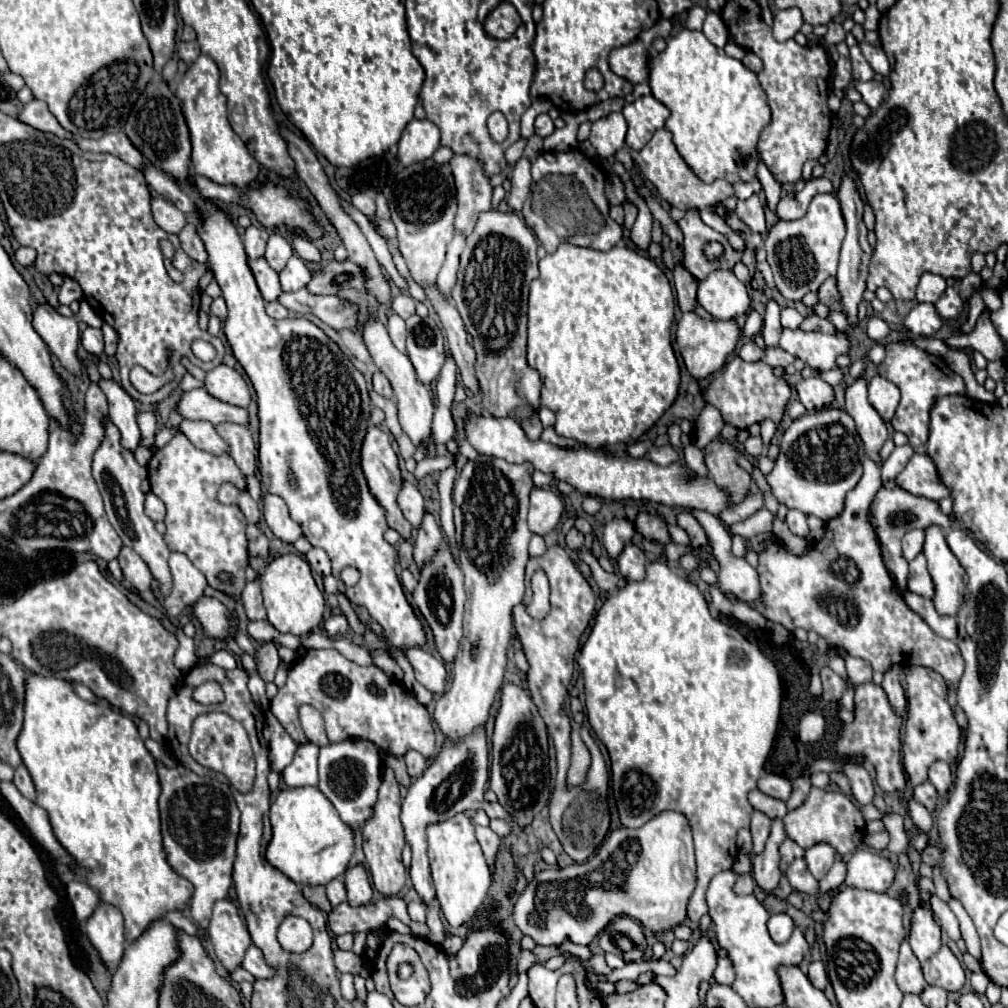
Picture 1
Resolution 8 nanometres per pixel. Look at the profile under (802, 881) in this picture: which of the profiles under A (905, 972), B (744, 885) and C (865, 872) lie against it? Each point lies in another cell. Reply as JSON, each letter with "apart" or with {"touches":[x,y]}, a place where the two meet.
{"A":"apart","B":"apart","C":"apart"}

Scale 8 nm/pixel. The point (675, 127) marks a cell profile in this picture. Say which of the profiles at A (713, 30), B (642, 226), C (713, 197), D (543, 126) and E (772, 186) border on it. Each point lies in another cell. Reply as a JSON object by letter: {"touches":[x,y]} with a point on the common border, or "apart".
{"A":{"touches":[710,41]},"B":"apart","C":{"touches":[689,166]},"D":"apart","E":{"touches":[756,166]}}

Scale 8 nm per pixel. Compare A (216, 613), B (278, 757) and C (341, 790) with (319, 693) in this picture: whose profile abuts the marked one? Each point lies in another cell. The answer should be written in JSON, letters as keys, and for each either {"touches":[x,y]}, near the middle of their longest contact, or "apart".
{"A":"apart","B":{"touches":[284,727]},"C":{"touches":[361,739]}}

